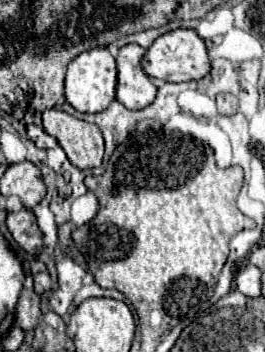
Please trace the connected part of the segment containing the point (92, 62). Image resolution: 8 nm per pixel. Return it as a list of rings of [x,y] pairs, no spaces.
[[[93,48],[89,52],[83,52],[75,60],[71,60],[67,68],[65,96],[67,96],[67,102],[77,112],[89,112],[89,114],[103,112],[115,100],[115,86],[117,86],[115,58],[107,48]]]

